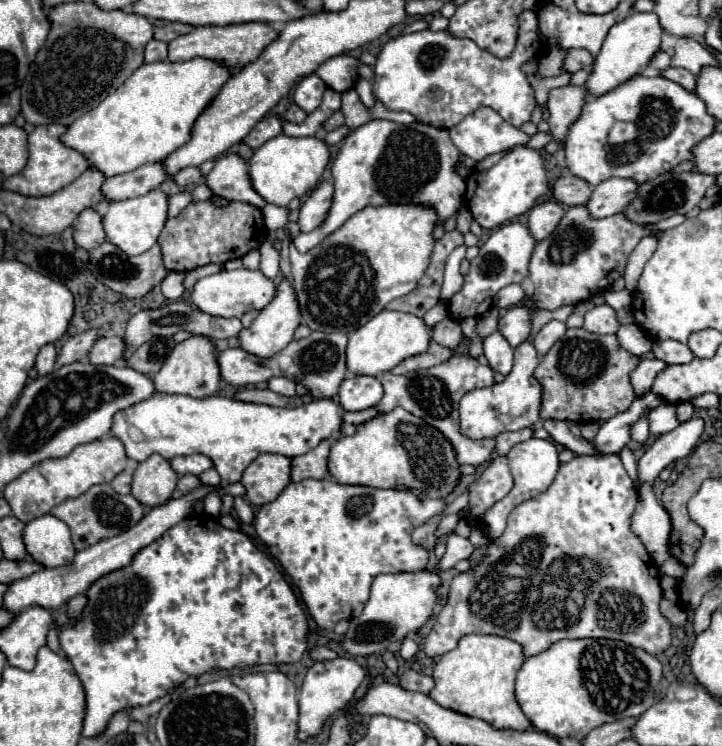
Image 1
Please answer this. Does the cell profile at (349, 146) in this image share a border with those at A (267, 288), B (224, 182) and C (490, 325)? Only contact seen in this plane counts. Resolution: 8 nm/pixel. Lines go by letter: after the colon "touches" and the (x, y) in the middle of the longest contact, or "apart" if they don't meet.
A: apart
B: apart
C: apart

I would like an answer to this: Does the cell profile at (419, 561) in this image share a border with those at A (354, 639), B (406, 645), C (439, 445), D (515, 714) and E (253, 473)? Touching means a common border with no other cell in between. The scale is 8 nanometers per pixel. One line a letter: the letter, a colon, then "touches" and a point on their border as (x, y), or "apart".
A: touches (378, 575)
B: apart
C: touches (386, 488)
D: apart
E: touches (276, 497)

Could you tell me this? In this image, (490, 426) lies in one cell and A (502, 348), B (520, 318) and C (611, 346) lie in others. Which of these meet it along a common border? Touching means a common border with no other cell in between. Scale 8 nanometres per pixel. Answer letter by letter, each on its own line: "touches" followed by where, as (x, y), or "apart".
A: touches (513, 362)
B: touches (522, 341)
C: touches (541, 388)

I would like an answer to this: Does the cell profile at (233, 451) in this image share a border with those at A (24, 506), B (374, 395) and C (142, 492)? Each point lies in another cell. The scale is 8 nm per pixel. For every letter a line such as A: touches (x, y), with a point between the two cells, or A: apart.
A: touches (123, 445)
B: touches (341, 405)
C: touches (151, 455)

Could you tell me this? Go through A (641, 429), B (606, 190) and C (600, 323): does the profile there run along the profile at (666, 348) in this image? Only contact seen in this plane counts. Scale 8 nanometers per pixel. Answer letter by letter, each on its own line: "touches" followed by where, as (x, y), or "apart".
A: apart
B: apart
C: apart

